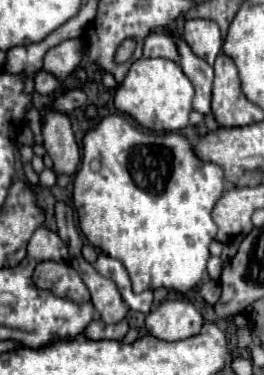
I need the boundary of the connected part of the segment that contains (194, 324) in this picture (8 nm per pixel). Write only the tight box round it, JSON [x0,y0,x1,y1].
[146,299,202,341]

